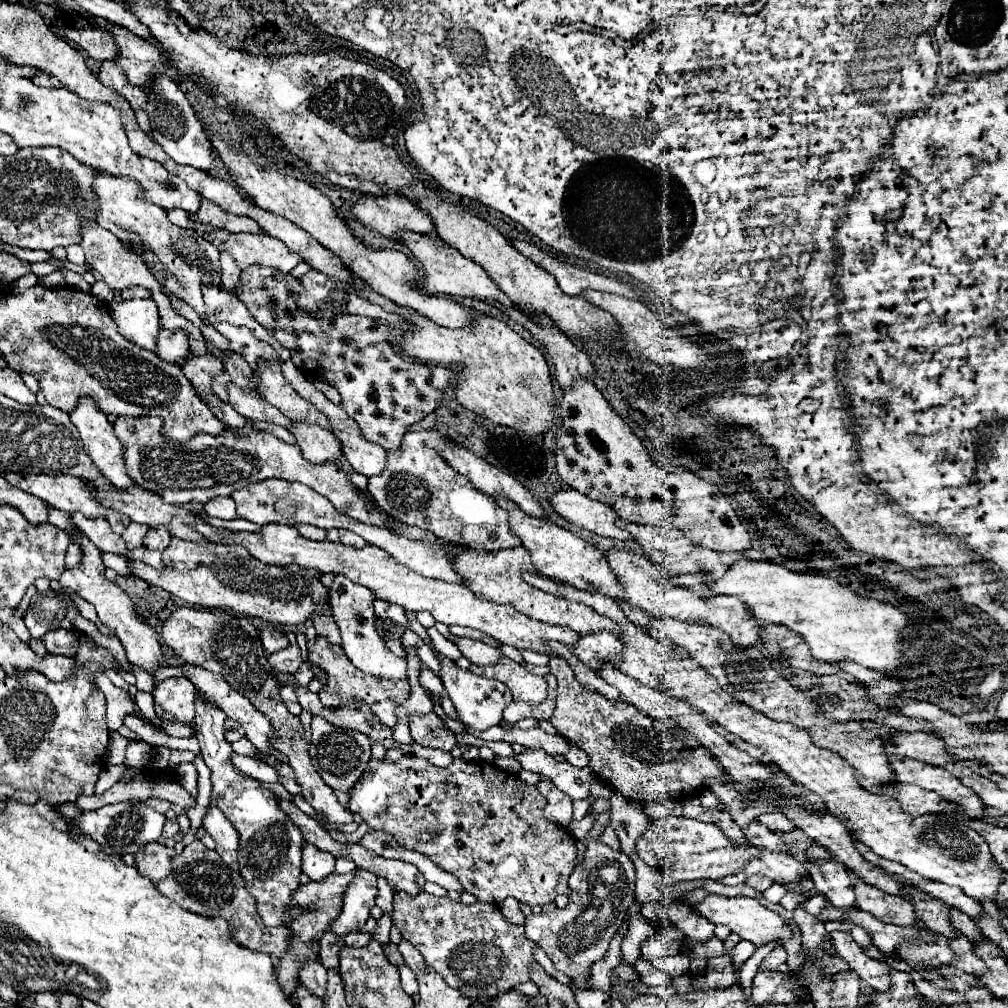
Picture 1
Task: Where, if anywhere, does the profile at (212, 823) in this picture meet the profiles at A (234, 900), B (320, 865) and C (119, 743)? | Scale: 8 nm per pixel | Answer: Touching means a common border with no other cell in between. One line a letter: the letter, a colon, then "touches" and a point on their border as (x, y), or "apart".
A: touches (224, 861)
B: apart
C: apart

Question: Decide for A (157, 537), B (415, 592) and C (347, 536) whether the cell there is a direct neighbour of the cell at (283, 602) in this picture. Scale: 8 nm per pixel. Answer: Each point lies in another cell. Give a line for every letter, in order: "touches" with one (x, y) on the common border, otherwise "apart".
A: touches (167, 545)
B: touches (261, 560)
C: apart

